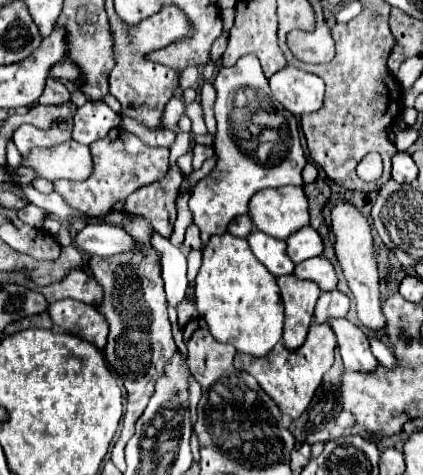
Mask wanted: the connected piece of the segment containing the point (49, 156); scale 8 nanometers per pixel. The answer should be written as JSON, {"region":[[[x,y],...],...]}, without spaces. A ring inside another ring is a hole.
{"region":[[[74,140],[54,146],[50,150],[34,148],[22,164],[32,166],[40,178],[58,180],[86,180],[92,174],[92,154],[88,146],[82,146]]]}

